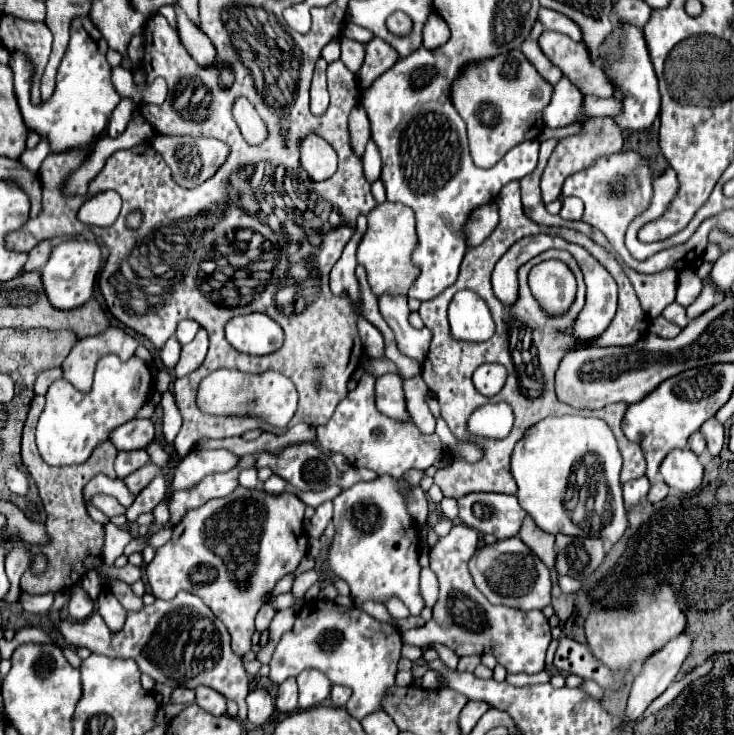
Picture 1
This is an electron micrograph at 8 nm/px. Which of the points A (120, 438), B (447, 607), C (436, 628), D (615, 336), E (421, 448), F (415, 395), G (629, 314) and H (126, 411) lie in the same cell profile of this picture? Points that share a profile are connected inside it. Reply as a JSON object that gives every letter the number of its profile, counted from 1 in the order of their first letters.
{"A":1,"B":2,"C":2,"D":3,"E":4,"F":5,"G":3,"H":6}

